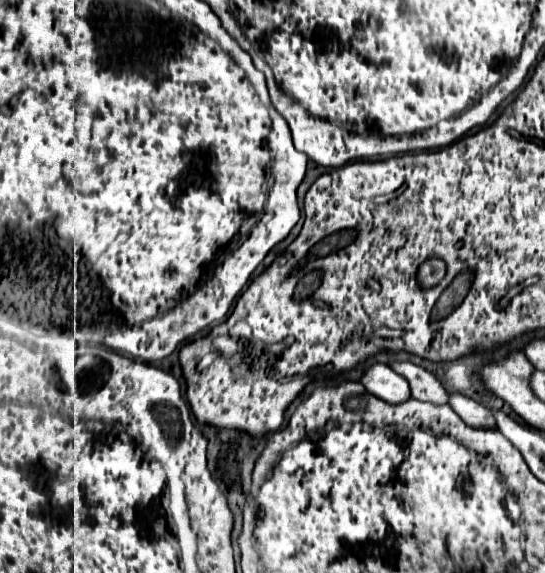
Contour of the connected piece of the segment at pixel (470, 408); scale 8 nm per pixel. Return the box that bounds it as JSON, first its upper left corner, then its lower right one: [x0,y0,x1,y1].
[449,394,497,430]

